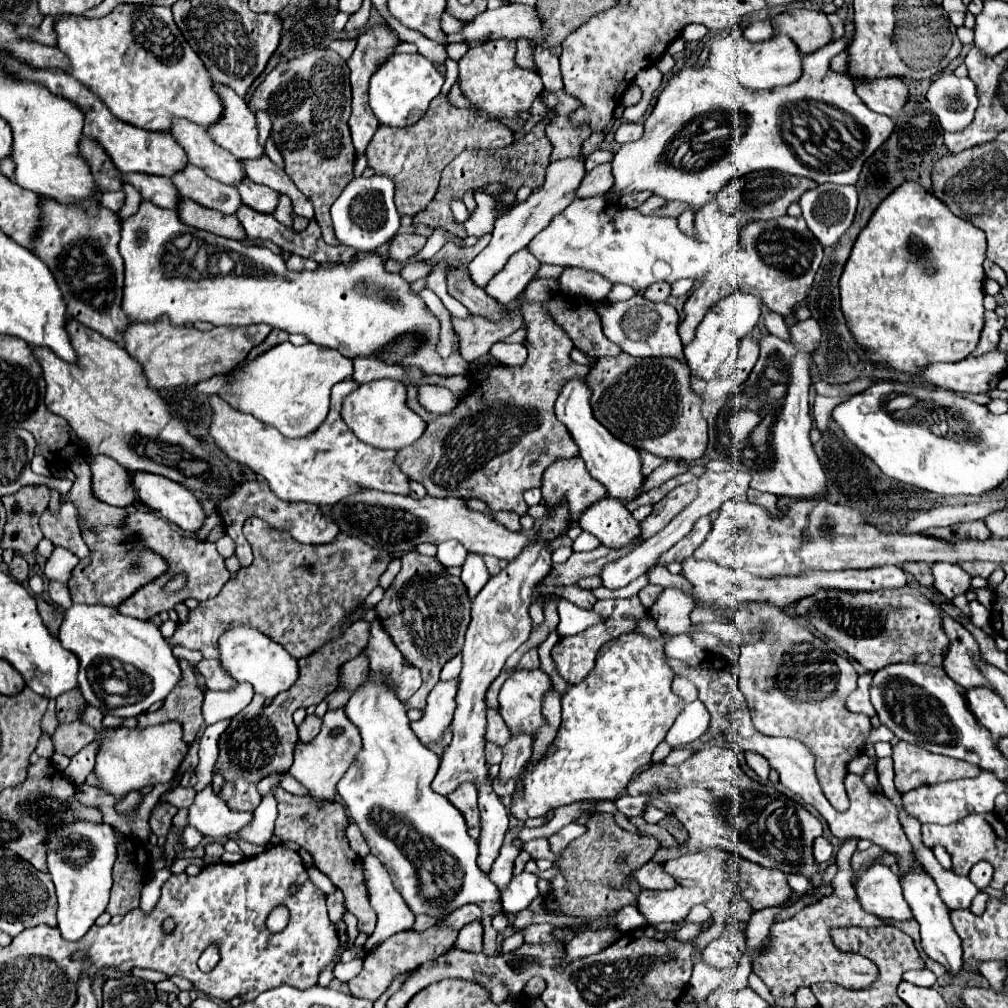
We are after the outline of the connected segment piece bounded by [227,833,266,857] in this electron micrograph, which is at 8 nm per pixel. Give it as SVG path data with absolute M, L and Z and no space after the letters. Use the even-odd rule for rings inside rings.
M234 833L228 834L227 837L231 840L234 840L239 845L241 851L245 853L244 855L246 857L254 857L266 850L265 845L254 845L246 841L240 841L240 839L238 839L238 837L234 835ZM251 853L258 853L258 854L251 854Z

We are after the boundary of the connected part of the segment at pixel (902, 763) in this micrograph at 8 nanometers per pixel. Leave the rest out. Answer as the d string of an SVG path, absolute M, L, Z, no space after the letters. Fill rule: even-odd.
M898 741L892 747L894 759L894 785L900 793L916 789L920 785L932 785L942 781L954 781L964 777L976 777L982 769L962 759L952 759L936 753L928 753L918 745Z

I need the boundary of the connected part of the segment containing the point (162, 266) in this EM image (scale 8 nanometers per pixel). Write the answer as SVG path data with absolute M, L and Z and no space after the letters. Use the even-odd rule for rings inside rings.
M142 201L138 213L122 223L120 255L126 263L122 309L132 323L154 323L160 317L168 317L172 325L188 325L196 321L208 321L212 325L268 323L288 333L304 333L312 343L338 349L350 359L356 355L370 357L378 349L394 341L398 335L416 331L424 337L424 343L412 357L406 357L400 365L416 365L422 371L436 375L468 373L468 363L460 357L460 353L452 353L448 359L442 359L434 351L436 335L440 331L436 317L432 317L432 313L424 309L424 303L418 295L410 293L410 285L398 273L384 271L384 261L378 255L356 259L350 265L340 263L332 269L318 267L316 271L296 273L288 271L284 259L270 249L244 247L236 239L226 239L208 231L192 229L190 225L184 225L172 209L162 209L158 205L152 205L150 201Z

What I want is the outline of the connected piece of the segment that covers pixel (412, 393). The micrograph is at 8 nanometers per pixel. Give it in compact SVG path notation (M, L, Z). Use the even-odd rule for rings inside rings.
M532 279L530 285L521 293L521 311L527 323L526 342L528 357L526 363L520 367L510 365L492 365L484 373L468 373L470 377L470 391L460 399L460 403L446 415L434 415L426 411L418 403L418 387L408 385L408 407L420 413L426 421L424 437L416 445L410 445L406 451L398 451L396 465L402 473L406 473L410 479L422 483L426 487L428 495L434 497L472 497L472 499L484 499L494 511L514 511L518 515L524 515L528 511L528 505L522 499L522 493L526 489L538 487L542 481L544 469L558 457L572 457L578 455L576 443L570 437L568 429L556 421L556 415L552 413L552 403L560 393L560 387L564 381L572 377L586 377L590 367L586 365L574 365L568 357L572 345L572 339L568 333L552 321L552 317L546 313L544 301L550 299L558 291L558 279Z

